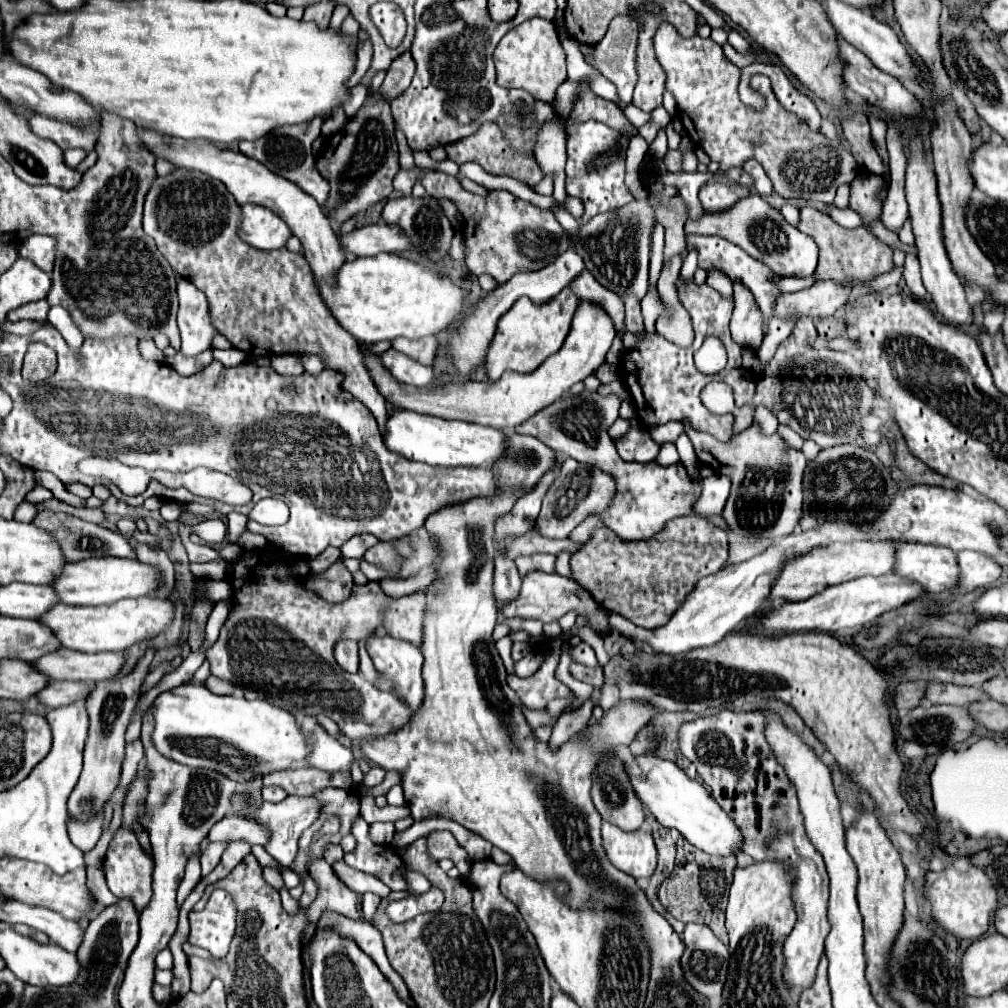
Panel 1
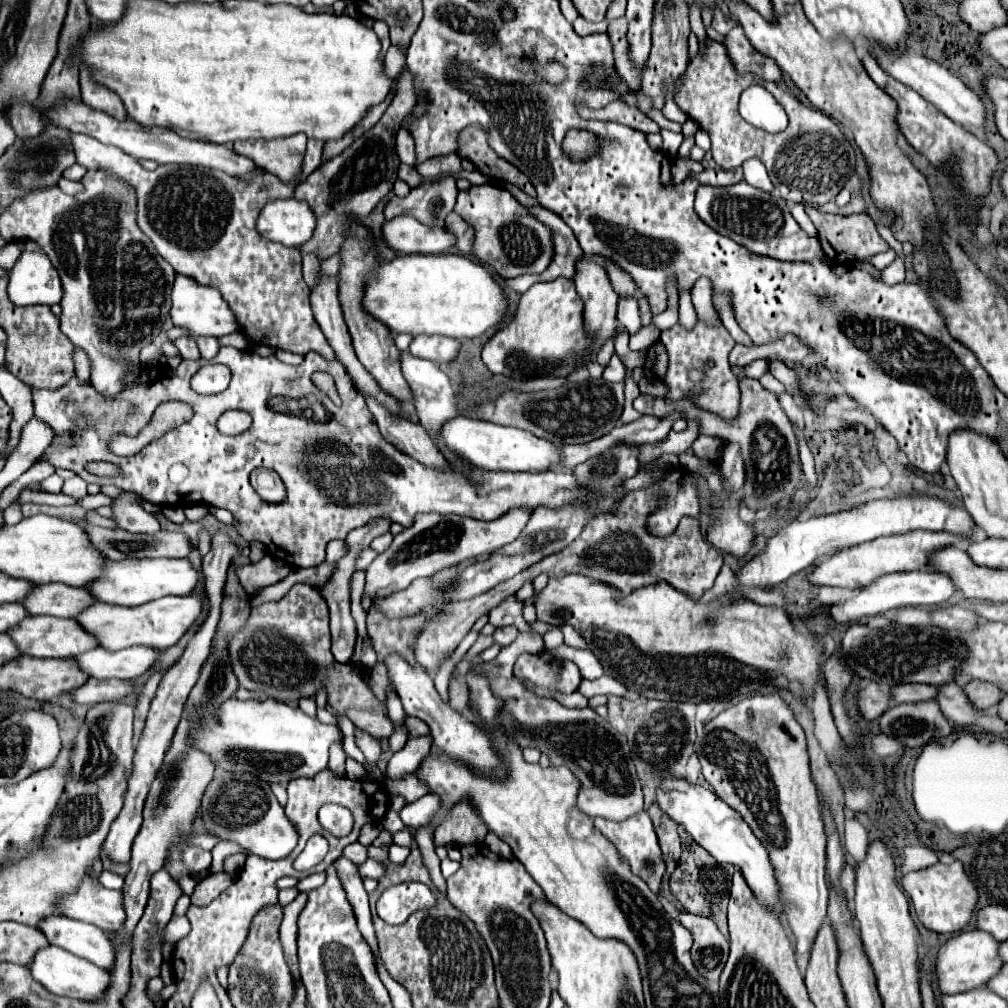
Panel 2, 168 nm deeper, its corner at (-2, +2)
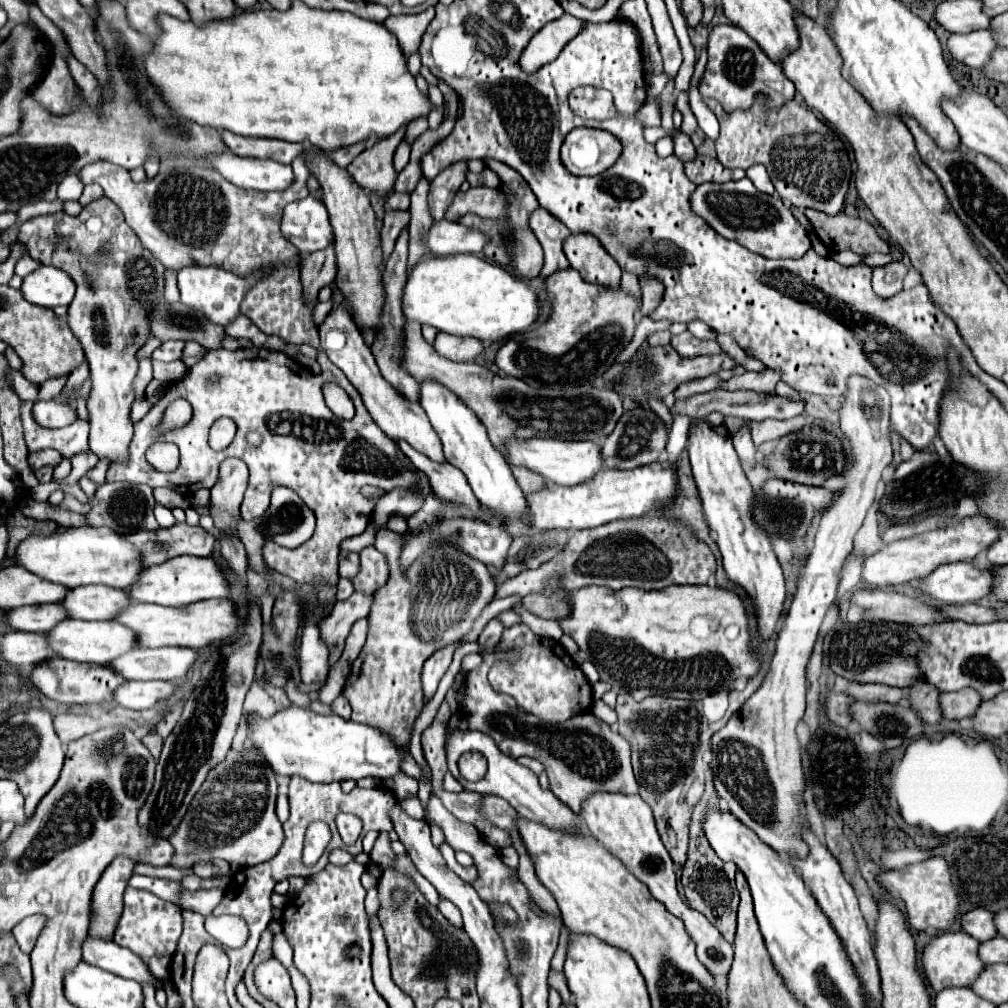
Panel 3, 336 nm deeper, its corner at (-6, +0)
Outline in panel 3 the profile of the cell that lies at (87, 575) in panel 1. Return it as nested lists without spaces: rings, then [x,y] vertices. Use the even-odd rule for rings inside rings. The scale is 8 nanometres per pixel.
[[[176,556],[168,562],[144,568],[138,580],[128,590],[128,596],[134,602],[150,602],[150,604],[160,604],[160,606],[184,606],[184,604],[208,600],[208,598],[226,598],[228,582],[212,558]]]

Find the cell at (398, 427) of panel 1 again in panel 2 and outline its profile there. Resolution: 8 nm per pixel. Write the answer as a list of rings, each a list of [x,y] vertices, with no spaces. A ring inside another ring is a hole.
[[[458,416],[444,424],[440,438],[446,442],[450,450],[454,450],[460,458],[482,470],[500,470],[500,472],[546,472],[554,470],[562,464],[560,446],[552,444],[544,438],[534,436],[532,432],[520,428],[508,428],[492,422],[474,420],[470,416]]]

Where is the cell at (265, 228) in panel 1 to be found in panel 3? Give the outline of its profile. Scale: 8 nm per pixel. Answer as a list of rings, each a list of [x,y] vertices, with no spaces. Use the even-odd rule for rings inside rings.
[[[314,196],[288,204],[282,214],[280,230],[282,236],[300,250],[300,254],[324,250],[332,242],[326,208]]]

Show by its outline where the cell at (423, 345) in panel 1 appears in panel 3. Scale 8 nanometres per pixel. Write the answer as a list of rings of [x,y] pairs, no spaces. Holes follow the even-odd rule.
[[[438,334],[432,346],[440,356],[454,362],[470,362],[484,350],[482,342],[476,342],[476,338],[456,338],[452,334]]]

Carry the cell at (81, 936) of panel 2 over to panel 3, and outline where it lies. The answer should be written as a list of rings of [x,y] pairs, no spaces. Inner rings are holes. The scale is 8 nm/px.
[[[86,934],[82,940],[82,960],[122,978],[156,984],[156,978],[148,972],[142,958],[132,954],[128,948],[120,948],[112,940]]]

